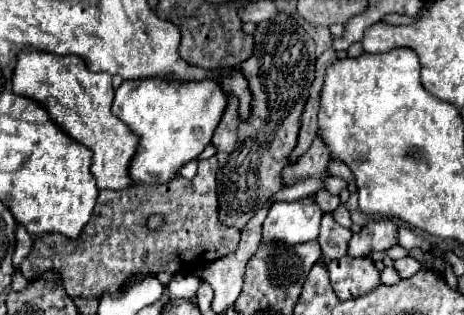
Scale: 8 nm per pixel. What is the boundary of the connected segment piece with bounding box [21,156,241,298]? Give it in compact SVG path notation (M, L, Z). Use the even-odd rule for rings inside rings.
M217 158L209 160L199 160L199 170L193 180L185 180L183 176L173 178L167 184L161 186L131 186L125 190L101 190L97 204L93 208L93 216L89 220L89 226L79 234L79 238L69 240L61 234L45 234L41 238L35 238L33 252L25 262L21 264L21 274L27 280L39 278L43 274L57 274L67 290L67 294L73 296L119 296L125 280L137 278L137 276L155 276L157 272L179 272L183 258L187 256L187 262L213 262L217 258L223 258L231 254L237 244L239 236L237 228L227 228L217 220ZM151 214L163 214L165 216L165 226L159 232L149 232L147 230L147 218Z

